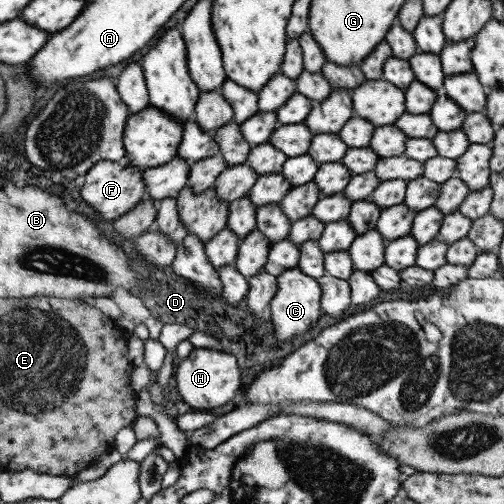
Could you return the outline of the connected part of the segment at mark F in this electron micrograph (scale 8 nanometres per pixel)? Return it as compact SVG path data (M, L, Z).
M125 159L113 163L110 160L100 160L83 176L85 183L80 186L79 194L81 200L91 206L103 220L119 218L130 212L145 196L145 185L143 185L141 173L135 168L128 166Z

